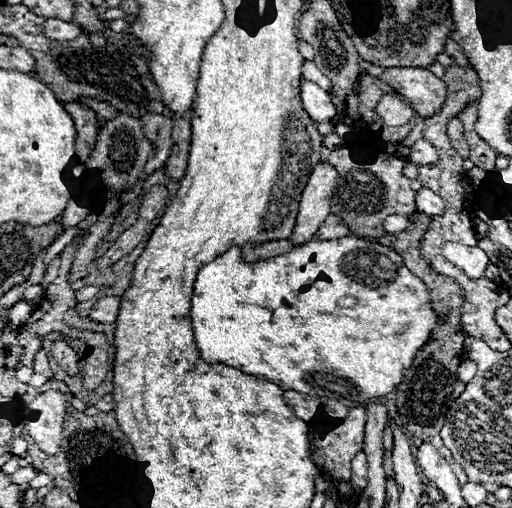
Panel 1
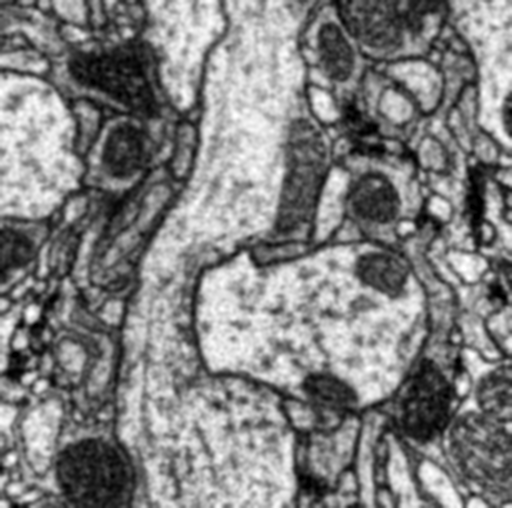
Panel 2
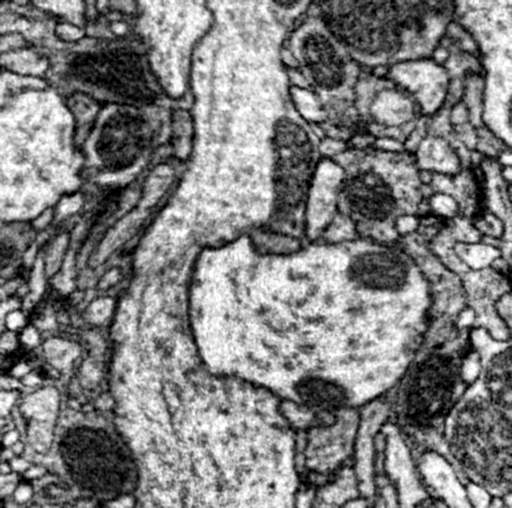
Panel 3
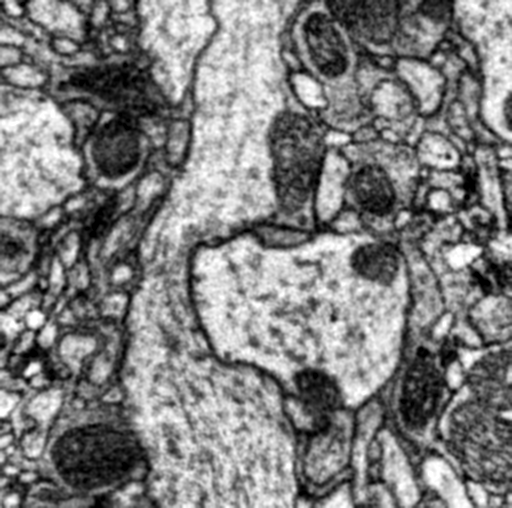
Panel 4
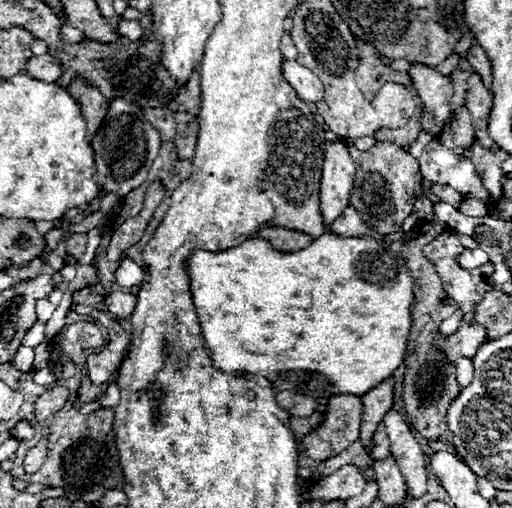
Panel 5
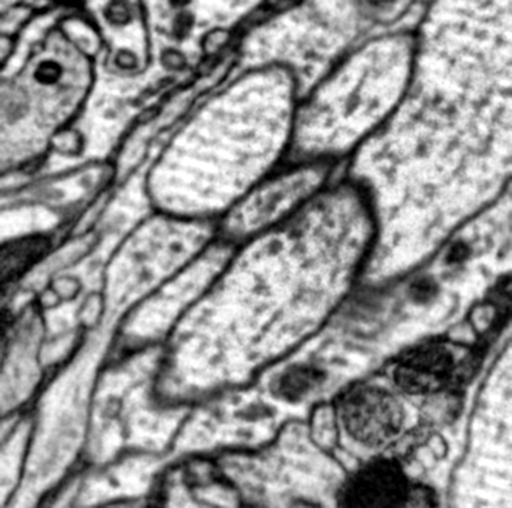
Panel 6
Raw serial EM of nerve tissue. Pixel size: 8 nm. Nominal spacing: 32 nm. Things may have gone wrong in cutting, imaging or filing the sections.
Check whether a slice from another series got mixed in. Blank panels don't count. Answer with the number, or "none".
6

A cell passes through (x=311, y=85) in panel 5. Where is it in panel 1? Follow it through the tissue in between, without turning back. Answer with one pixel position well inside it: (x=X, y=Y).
(x=316, y=100)

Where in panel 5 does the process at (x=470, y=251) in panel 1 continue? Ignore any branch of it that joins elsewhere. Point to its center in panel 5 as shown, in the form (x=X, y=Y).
(x=471, y=258)

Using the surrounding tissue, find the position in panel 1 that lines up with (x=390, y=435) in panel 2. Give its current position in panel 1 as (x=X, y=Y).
(x=394, y=422)

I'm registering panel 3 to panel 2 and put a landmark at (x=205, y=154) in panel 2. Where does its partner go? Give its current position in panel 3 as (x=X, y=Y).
(x=201, y=138)

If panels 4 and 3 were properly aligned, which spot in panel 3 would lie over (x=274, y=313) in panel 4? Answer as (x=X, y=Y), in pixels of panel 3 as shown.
(x=266, y=328)

